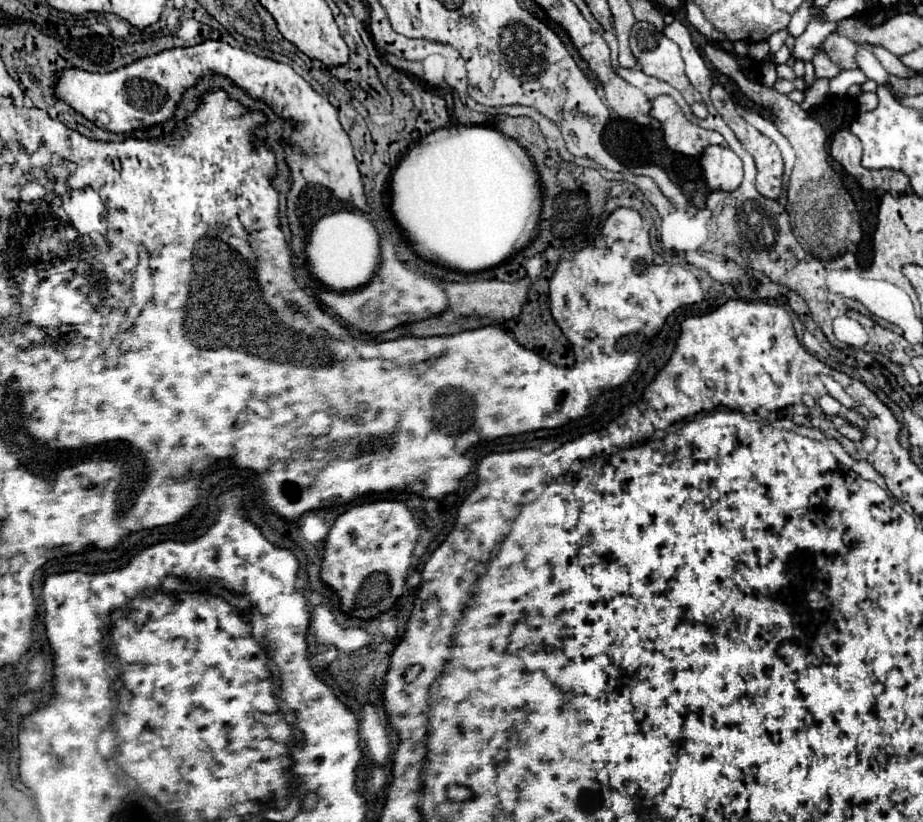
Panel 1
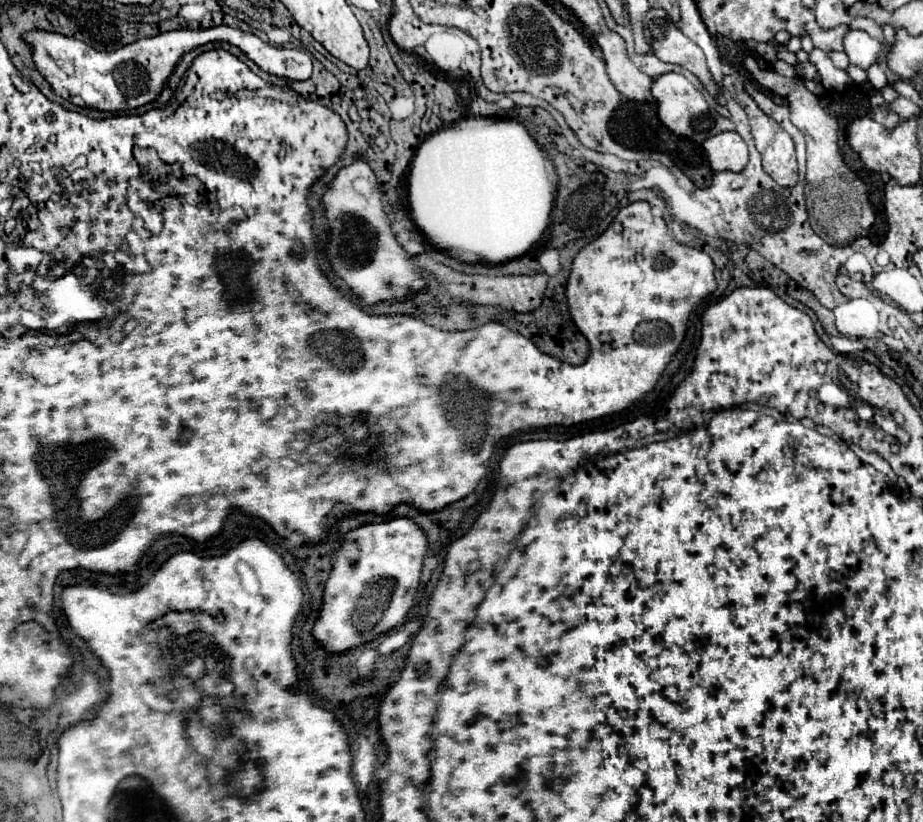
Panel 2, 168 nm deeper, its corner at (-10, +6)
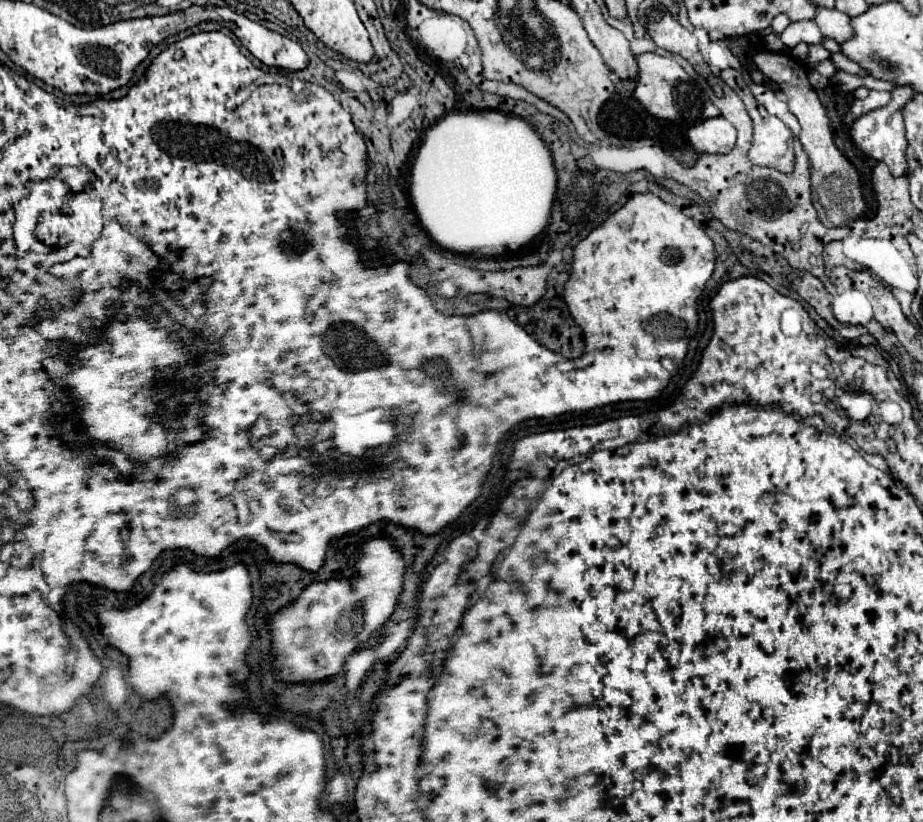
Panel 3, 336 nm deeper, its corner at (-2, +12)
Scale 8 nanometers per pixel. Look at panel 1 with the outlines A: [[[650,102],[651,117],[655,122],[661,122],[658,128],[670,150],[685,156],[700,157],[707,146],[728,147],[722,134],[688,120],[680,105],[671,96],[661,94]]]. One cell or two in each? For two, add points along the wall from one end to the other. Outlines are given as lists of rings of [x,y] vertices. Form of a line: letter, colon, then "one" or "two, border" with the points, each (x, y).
A: one

